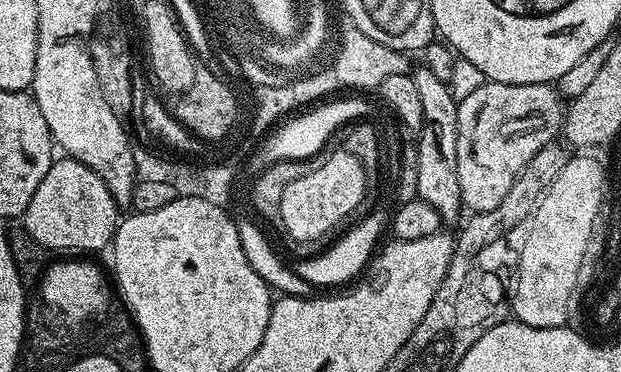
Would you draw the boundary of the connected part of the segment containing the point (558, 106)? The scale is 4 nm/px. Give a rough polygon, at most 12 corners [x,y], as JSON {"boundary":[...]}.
{"boundary":[[492,83],[458,100],[462,206],[497,209],[560,134],[549,83]]}

